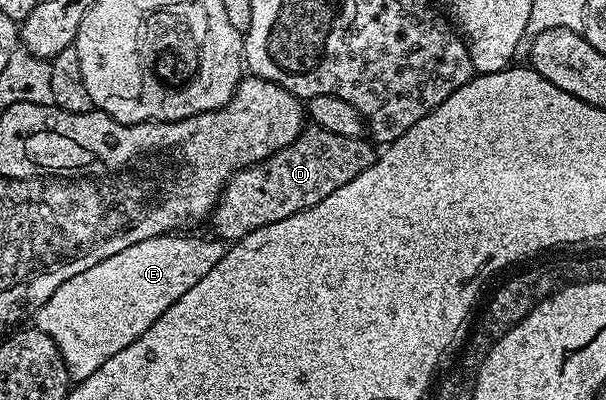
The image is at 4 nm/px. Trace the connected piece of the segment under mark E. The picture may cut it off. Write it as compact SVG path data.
M176 232L141 240L141 244L133 244L133 248L125 248L125 252L117 252L117 256L109 256L109 260L101 260L101 264L93 264L93 268L85 268L85 272L77 272L77 276L65 280L65 284L61 284L61 288L35 311L34 325L55 341L72 379L93 376L109 356L117 356L121 348L129 348L129 344L150 328L169 304L181 300L181 296L185 296L185 292L189 292L189 288L193 288L193 284L197 284L197 280L201 280L201 276L205 276L227 251L227 246L219 240L210 242L207 238L183 237L187 236Z

